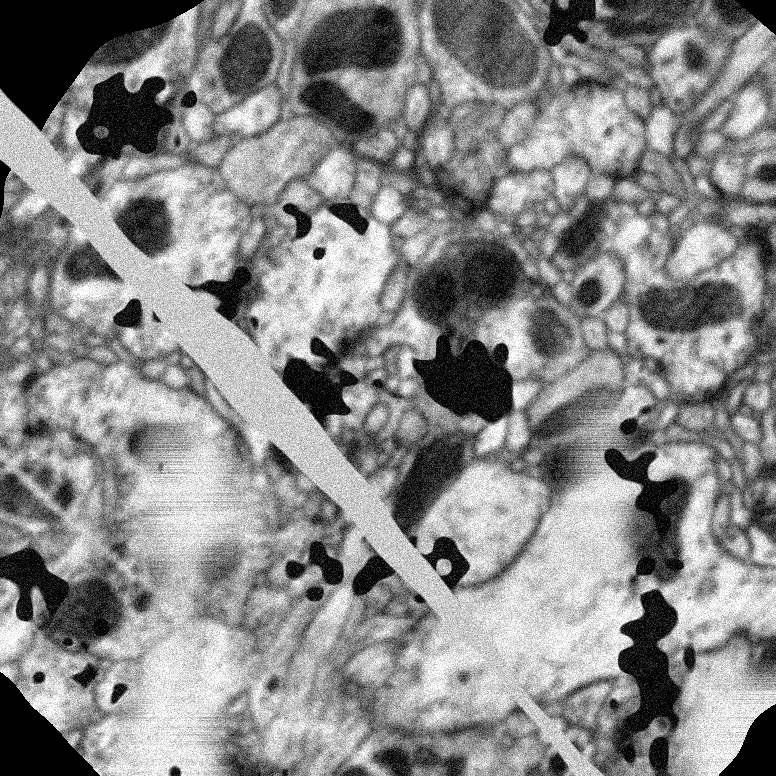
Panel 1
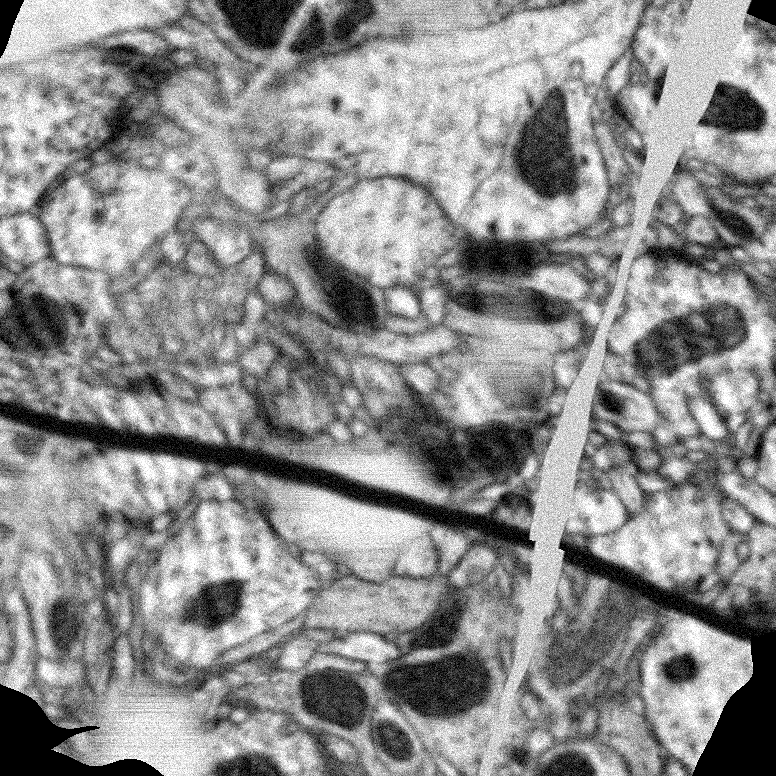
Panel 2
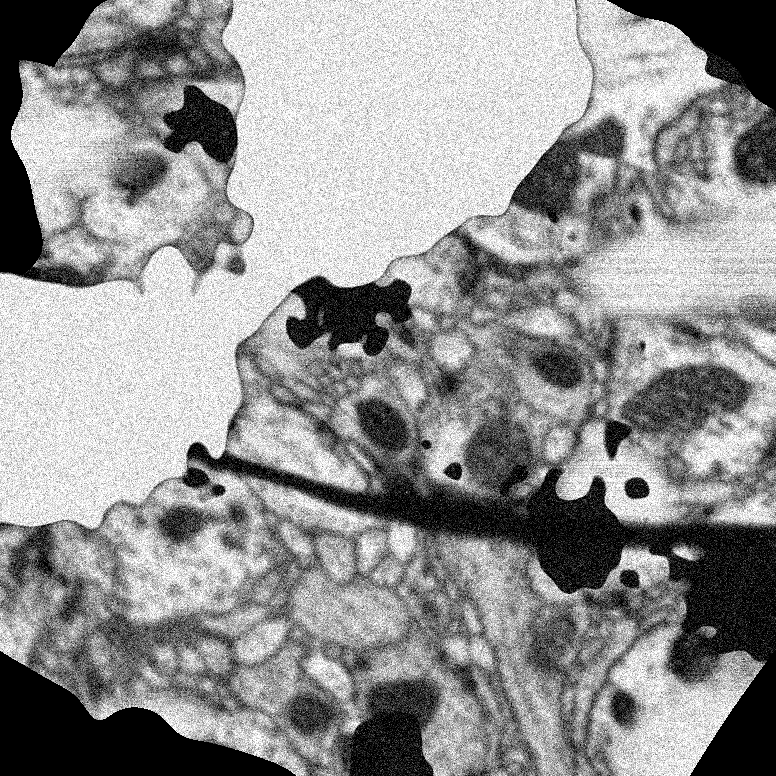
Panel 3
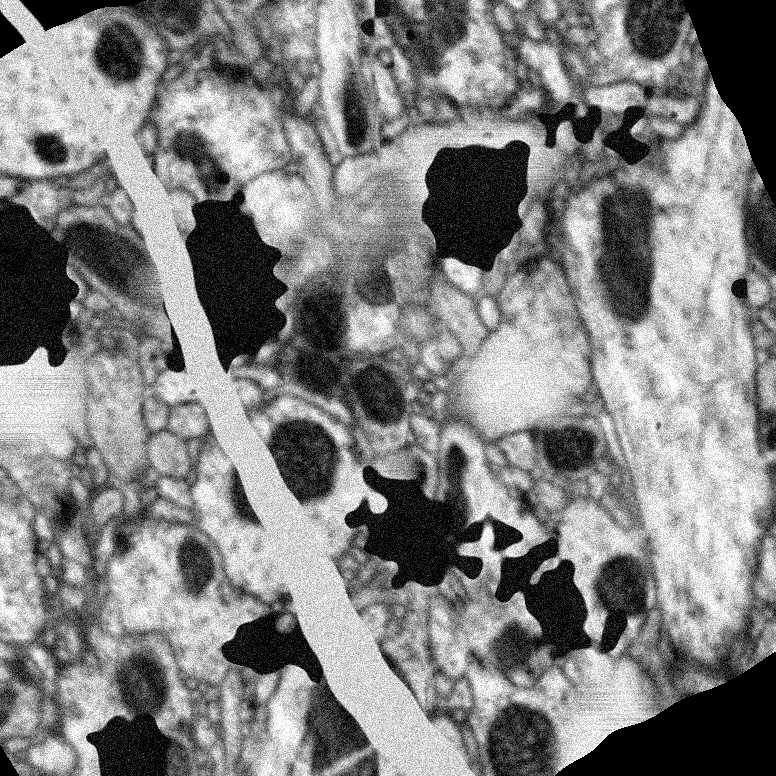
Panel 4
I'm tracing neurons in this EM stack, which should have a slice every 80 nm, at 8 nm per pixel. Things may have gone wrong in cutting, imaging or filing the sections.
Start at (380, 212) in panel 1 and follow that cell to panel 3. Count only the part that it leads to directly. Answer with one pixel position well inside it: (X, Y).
(401, 532)

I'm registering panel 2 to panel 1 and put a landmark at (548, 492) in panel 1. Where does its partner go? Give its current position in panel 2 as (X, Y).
(455, 237)

